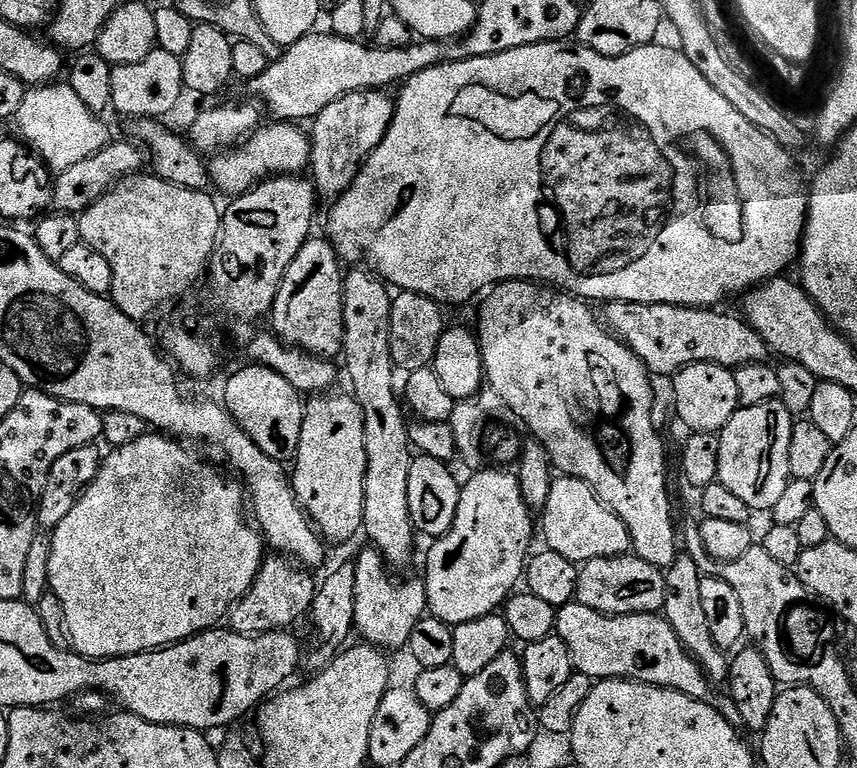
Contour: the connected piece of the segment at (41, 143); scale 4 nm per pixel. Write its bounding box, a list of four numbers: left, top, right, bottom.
[14,82,110,173]

